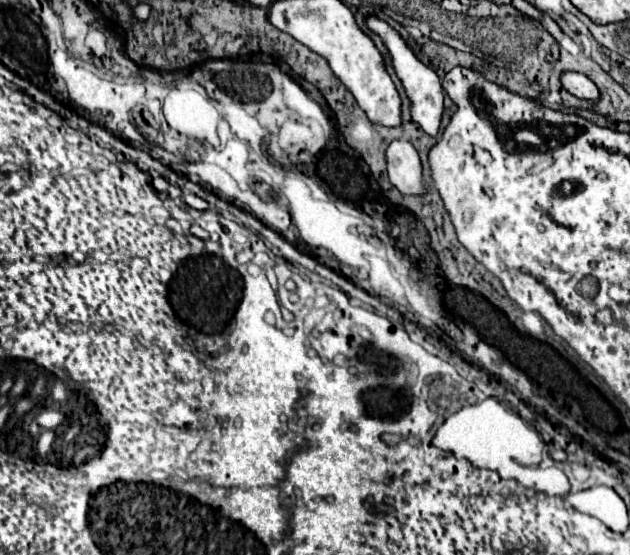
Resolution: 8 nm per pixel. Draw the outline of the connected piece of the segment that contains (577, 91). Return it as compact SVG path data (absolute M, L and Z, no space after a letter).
M564 72L562 74L562 86L580 100L596 102L600 98L600 90L596 88L596 84L580 72Z

